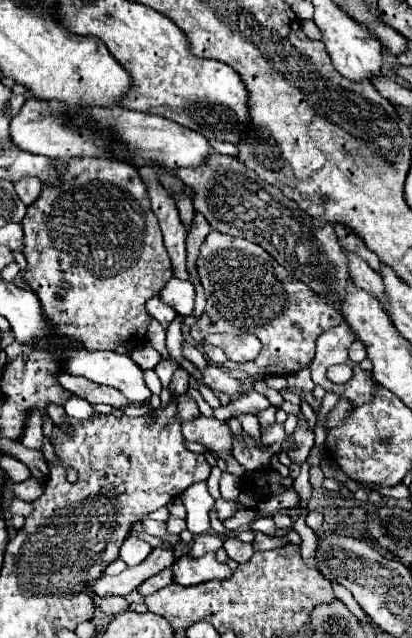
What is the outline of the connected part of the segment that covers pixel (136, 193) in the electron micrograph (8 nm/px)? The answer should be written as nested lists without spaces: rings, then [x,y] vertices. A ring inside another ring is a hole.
[[[71,157],[71,159],[53,161],[53,167],[57,169],[57,179],[55,179],[57,183],[53,181],[53,183],[43,187],[41,195],[37,197],[37,201],[33,201],[27,207],[27,215],[21,221],[23,231],[25,231],[25,257],[27,257],[27,263],[29,263],[29,271],[25,275],[25,281],[33,287],[33,291],[41,299],[41,303],[45,307],[45,315],[49,315],[55,331],[61,337],[67,337],[69,341],[75,341],[75,343],[83,345],[85,349],[89,349],[89,351],[107,349],[107,351],[117,351],[117,353],[129,355],[135,347],[139,347],[145,341],[145,331],[147,331],[147,325],[151,321],[151,317],[145,309],[145,301],[149,299],[149,295],[157,295],[165,287],[165,283],[173,277],[171,259],[169,259],[169,255],[165,251],[165,245],[163,245],[159,221],[157,221],[155,213],[151,211],[151,201],[149,201],[149,195],[147,195],[147,187],[141,181],[135,167],[131,167],[123,161],[117,161],[117,159]]]

